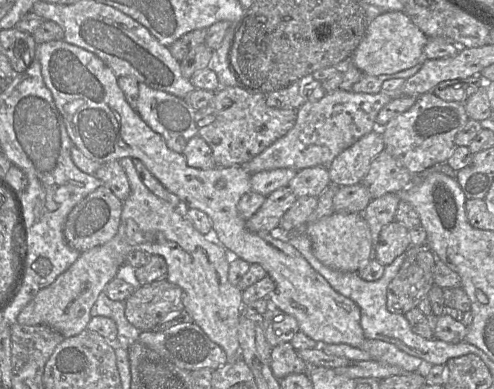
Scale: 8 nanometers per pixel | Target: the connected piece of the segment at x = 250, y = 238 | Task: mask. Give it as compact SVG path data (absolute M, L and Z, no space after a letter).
M55 40L37 44L36 58L41 64L44 83L53 95L55 105L62 116L73 145L84 155L101 164L124 157L139 159L162 185L178 196L182 202L182 208L196 208L206 213L212 223L212 237L227 250L231 257L243 259L249 264L261 265L267 275L274 280L275 290L269 295L269 299L274 306L296 318L300 331L319 344L347 344L359 348L368 352L371 355L371 360L399 366L406 373L425 371L424 361L421 358L407 354L392 343L366 338L360 323L359 306L337 292L296 248L280 238L273 237L268 232L251 232L247 229L246 221L239 215L237 205L240 198L251 191L250 178L252 174L242 166L212 169L189 166L184 155L171 150L163 137L153 131L137 111L131 108L118 85L118 77L94 53L64 40Z

